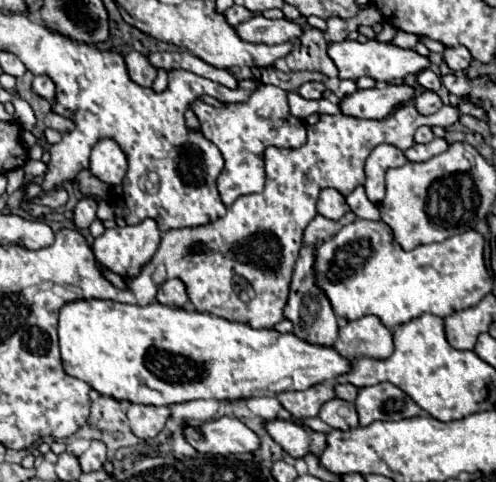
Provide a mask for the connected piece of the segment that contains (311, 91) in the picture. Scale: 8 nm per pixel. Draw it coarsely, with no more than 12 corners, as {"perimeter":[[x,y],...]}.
{"perimeter":[[306,82],[298,88],[308,100],[322,98],[326,86],[322,82]]}

